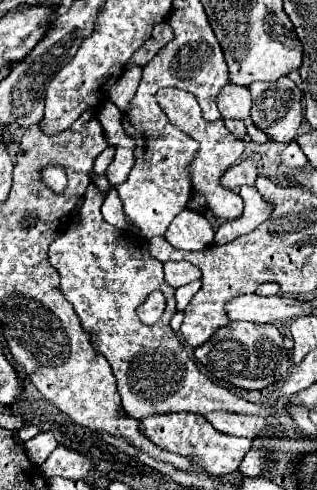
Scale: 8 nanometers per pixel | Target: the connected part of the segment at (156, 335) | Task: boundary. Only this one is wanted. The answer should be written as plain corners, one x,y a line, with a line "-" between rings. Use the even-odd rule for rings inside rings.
89,185
79,209
81,223
71,225
51,243
49,263
61,275
61,291
79,315
83,329
89,331
97,351
111,363
127,415
133,419
177,411
193,411
199,415
211,411
273,415
273,409
249,403
199,373
195,361
169,327
169,319
175,313
175,289
163,279
163,263
151,257
149,243
143,237
121,233
121,229
109,225
101,217
101,205
103,195
95,185
-
153,291
165,295
167,307
155,325
143,325
135,309

